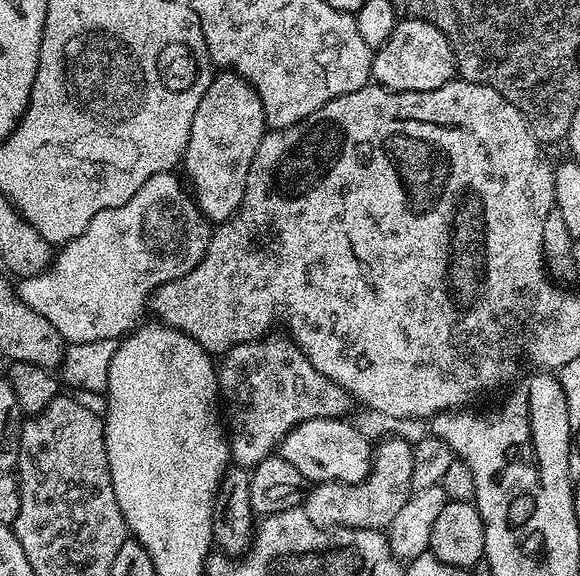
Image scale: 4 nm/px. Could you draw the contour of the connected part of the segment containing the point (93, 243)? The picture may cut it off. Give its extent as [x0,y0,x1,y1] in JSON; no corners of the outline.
[17,172,212,345]

